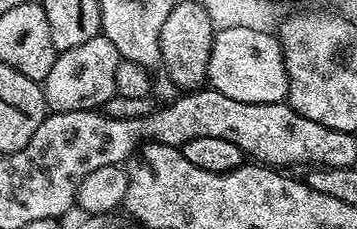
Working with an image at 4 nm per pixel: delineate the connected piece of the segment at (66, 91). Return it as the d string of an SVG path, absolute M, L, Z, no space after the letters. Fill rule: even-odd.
M102 34L91 37L91 41L83 41L83 45L75 45L75 49L60 52L43 84L46 108L59 113L104 108L105 102L117 94L115 69L122 61L115 45L111 45L111 41Z

